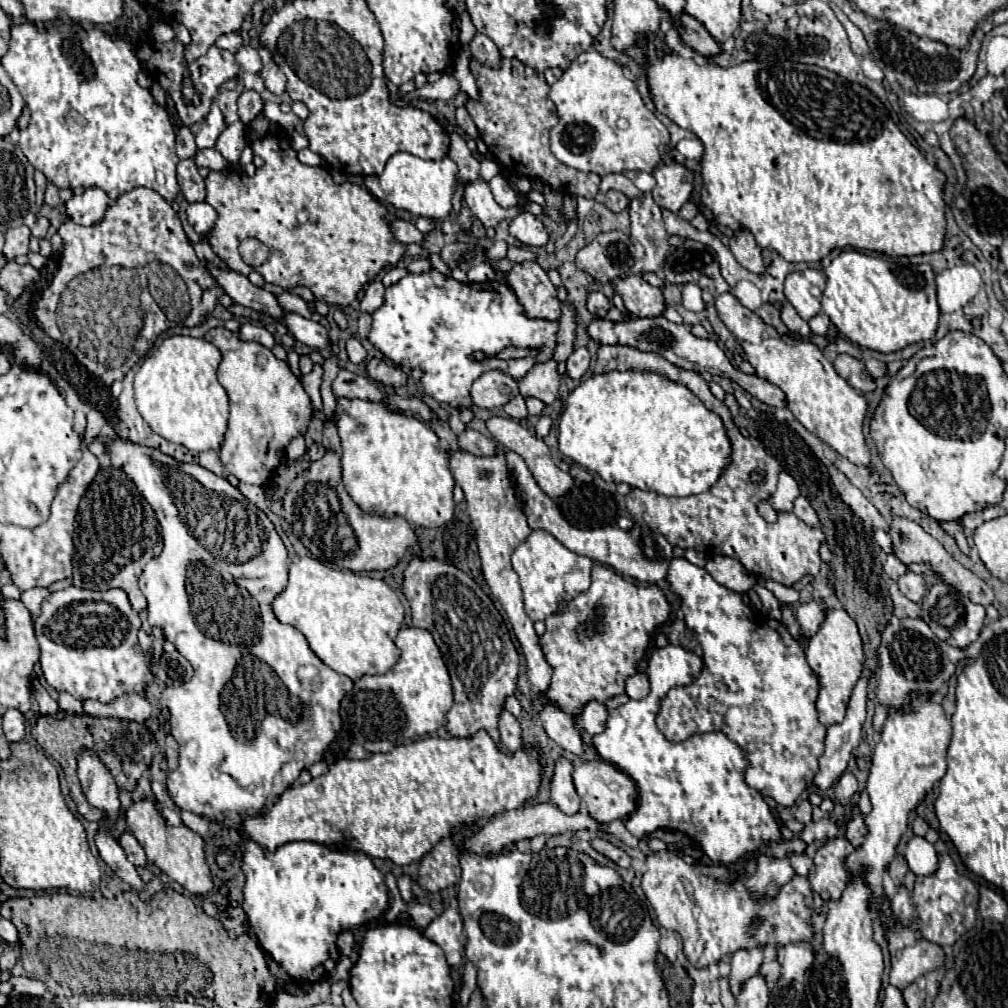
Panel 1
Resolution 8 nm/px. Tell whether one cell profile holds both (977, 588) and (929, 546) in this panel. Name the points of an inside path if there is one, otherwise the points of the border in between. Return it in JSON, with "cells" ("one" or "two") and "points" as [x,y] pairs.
{"cells":"one","points":[[961,575]]}

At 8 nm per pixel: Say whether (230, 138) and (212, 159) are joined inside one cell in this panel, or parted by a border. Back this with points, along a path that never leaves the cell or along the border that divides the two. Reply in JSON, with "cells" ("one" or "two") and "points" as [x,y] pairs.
{"cells":"two","points":[[215,148],[232,166]]}

